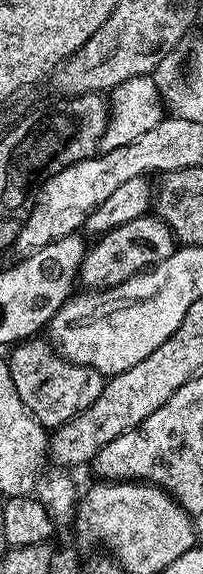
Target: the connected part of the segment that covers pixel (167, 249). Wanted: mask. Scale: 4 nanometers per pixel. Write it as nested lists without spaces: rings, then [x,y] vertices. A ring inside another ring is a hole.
[[[153,214],[139,216],[125,225],[111,229],[98,239],[97,245],[86,251],[85,260],[81,263],[80,283],[89,290],[116,288],[117,285],[130,280],[132,276],[163,262],[175,250],[175,237],[164,220]]]

